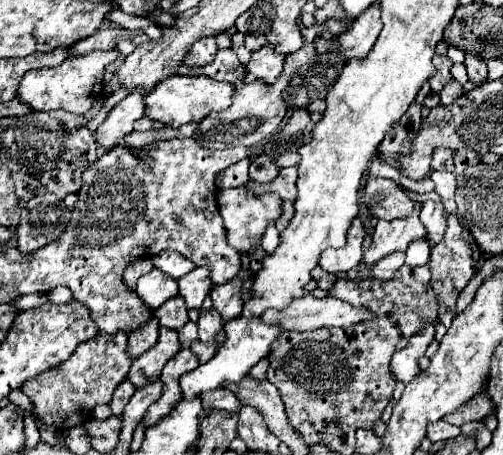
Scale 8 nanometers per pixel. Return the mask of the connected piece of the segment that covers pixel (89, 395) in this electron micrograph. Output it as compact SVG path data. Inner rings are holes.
M123 330L115 334L101 332L89 342L83 342L67 362L61 362L55 370L47 370L47 374L23 384L23 394L35 406L35 424L57 426L59 430L83 424L85 416L89 416L95 406L111 402L113 390L127 378L131 362L133 360L127 352L127 334Z

